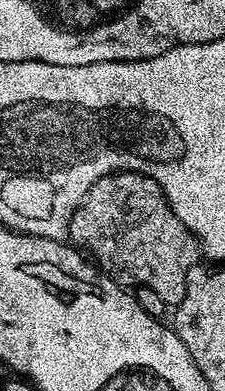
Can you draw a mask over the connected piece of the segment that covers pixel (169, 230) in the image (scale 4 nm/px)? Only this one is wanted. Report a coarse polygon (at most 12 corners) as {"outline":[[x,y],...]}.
{"outline":[[141,173],[98,179],[67,240],[182,303],[200,242]]}

